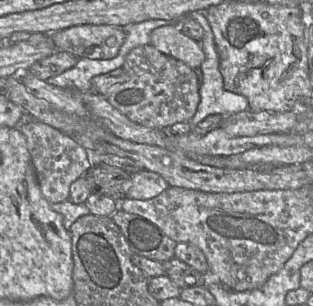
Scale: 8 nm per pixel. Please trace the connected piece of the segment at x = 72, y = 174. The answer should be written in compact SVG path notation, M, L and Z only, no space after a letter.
M31 120L19 128L26 138L42 195L50 204L67 201L71 184L94 165L92 154L69 135L41 121Z

